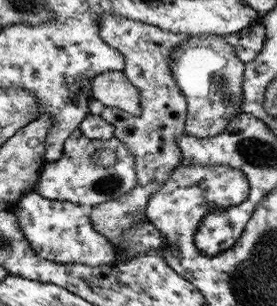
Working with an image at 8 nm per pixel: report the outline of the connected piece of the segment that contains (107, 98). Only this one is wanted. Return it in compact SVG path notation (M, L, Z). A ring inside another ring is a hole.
M107 71L94 79L91 88L93 98L101 101L107 107L123 108L131 116L140 116L139 90L127 80L123 71Z

